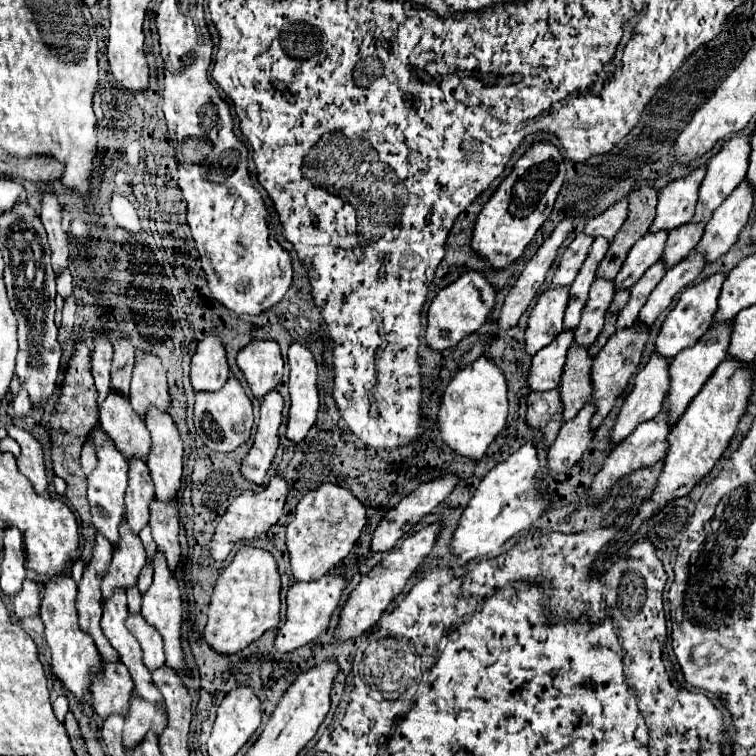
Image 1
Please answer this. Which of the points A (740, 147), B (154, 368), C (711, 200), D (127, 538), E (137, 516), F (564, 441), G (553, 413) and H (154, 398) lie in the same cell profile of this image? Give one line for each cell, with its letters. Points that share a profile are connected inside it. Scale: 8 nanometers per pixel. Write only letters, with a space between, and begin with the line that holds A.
A C
B H
D
E
F
G

